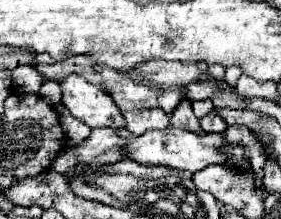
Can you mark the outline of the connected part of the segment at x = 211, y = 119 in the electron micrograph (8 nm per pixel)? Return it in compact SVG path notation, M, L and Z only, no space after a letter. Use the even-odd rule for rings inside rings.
M211 111L211 113L207 113L207 115L201 119L201 127L203 127L203 131L207 131L207 133L223 133L225 127L227 127L227 123L225 123L225 119L223 119L217 111Z

